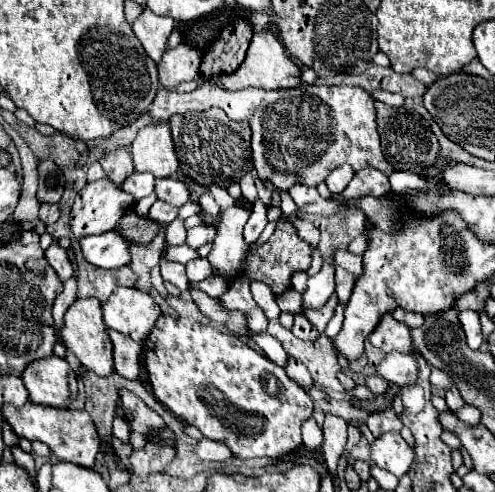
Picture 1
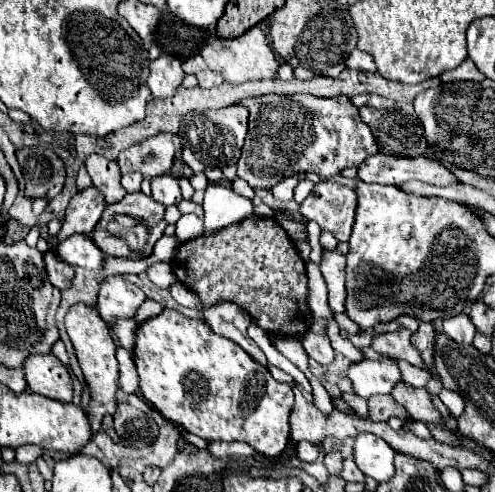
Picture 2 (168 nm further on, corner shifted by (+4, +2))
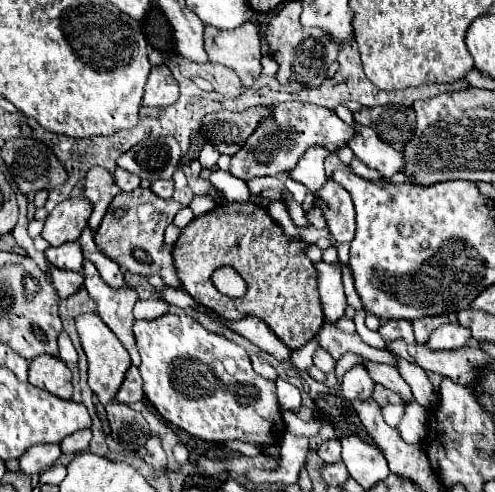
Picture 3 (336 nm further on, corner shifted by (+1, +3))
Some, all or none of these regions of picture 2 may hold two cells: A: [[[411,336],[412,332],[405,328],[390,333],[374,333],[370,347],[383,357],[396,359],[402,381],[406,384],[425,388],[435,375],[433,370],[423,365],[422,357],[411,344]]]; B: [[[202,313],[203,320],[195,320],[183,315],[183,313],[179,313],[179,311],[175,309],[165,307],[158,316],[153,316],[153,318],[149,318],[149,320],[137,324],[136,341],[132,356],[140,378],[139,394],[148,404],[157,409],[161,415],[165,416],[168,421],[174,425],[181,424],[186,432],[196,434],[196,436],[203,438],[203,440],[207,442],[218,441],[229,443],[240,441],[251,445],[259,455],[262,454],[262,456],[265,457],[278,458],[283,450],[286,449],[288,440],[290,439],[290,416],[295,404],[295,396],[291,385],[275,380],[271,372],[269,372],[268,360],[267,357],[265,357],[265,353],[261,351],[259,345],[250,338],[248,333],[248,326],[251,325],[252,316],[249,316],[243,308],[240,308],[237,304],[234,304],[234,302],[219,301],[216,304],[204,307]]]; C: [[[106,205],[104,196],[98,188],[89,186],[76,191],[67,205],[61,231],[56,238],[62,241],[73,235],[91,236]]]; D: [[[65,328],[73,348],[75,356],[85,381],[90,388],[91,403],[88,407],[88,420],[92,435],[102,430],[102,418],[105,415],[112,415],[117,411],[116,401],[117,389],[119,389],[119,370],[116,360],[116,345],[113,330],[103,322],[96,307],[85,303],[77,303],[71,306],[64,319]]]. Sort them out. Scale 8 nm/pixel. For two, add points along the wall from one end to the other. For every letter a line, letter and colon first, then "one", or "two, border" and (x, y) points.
A: two, border (397, 361), (404, 359), (413, 365), (425, 369)
B: two, border (203, 319), (215, 332), (238, 343), (257, 361), (267, 367)
C: one
D: one

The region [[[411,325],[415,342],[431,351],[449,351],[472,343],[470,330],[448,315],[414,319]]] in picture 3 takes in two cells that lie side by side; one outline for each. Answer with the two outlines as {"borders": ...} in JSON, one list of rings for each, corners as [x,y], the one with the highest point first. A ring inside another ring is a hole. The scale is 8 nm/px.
{"borders":[[[[448,315],[430,316],[427,318],[414,319],[411,325],[414,330],[415,342],[420,345],[425,344],[425,340],[429,339],[430,333],[435,331],[437,327],[441,327],[446,322],[451,322],[452,317]]],[[[452,318],[451,322],[442,324],[430,333],[429,339],[425,340],[425,347],[431,351],[449,351],[470,343],[472,343],[470,330],[462,327],[461,323]]]]}

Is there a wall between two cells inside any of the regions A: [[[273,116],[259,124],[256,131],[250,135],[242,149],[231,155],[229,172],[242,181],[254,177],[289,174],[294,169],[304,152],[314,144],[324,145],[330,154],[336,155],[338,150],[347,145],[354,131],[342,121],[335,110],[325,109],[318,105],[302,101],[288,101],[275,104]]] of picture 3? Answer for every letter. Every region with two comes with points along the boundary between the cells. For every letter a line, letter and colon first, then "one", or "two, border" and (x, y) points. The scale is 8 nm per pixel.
A: one

